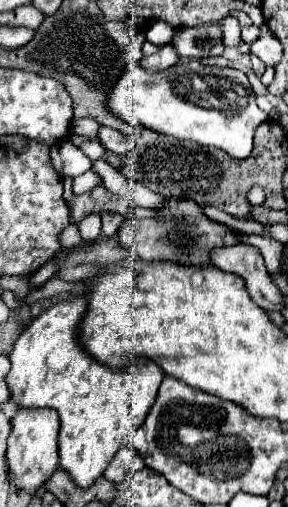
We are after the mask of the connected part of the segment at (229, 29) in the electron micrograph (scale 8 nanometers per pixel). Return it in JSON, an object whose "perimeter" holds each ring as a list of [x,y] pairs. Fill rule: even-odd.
{"perimeter":[[[225,17],[221,21],[221,41],[225,47],[237,47],[241,43],[241,27],[235,17]]]}

